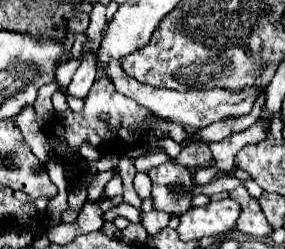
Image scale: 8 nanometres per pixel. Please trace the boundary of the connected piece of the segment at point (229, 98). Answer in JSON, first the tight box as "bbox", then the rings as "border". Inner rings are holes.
{"bbox":[108,63,258,129],"border":[[[112,63],[108,67],[108,75],[112,75],[112,81],[114,81],[114,87],[134,99],[138,105],[142,105],[144,109],[152,111],[154,115],[158,115],[160,119],[164,121],[170,121],[170,123],[176,123],[176,125],[190,125],[194,129],[200,129],[200,127],[206,127],[214,121],[220,121],[224,117],[242,117],[242,115],[248,115],[250,109],[252,109],[252,103],[256,101],[258,97],[258,89],[250,89],[250,91],[240,91],[240,93],[232,93],[232,91],[226,91],[226,89],[210,89],[210,91],[188,91],[188,93],[180,93],[180,91],[168,91],[168,89],[156,89],[156,87],[148,87],[148,85],[142,85],[142,83],[136,83],[136,79],[132,79],[130,75],[126,75],[122,71],[122,67],[118,63]]]}

